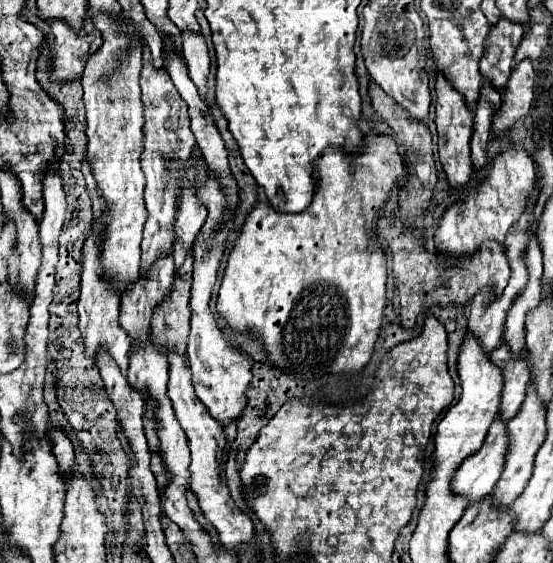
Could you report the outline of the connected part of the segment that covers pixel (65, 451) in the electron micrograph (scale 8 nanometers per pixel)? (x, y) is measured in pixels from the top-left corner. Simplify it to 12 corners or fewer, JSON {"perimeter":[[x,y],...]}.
{"perimeter":[[51,429],[53,453],[67,477],[75,467],[75,451],[61,429]]}

